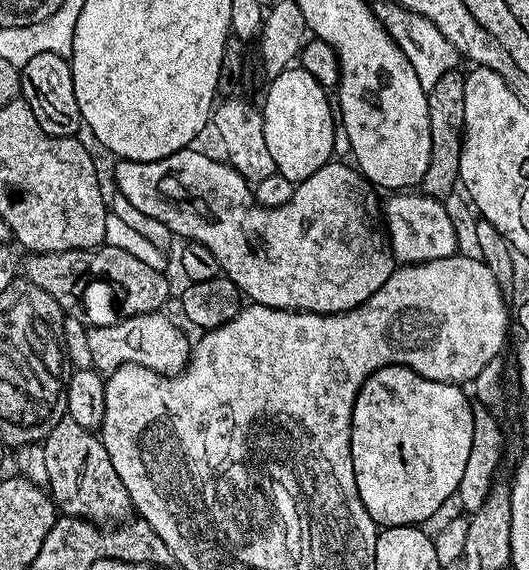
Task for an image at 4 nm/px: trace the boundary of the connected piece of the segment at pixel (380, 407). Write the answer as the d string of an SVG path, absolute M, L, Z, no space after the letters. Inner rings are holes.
M379 367L376 371L372 371L370 375L367 376L367 380L361 385L361 389L357 393L355 398L355 408L353 409L353 417L351 418L351 456L353 457L353 473L355 474L355 480L357 481L357 493L361 497L361 501L365 505L365 509L369 513L369 517L373 517L373 521L380 528L387 528L393 526L409 526L411 524L423 525L426 524L426 519L431 519L443 506L447 503L447 498L454 496L458 492L459 486L461 485L461 477L465 474L465 464L469 461L469 449L473 449L473 413L471 408L473 406L472 400L469 398L467 400L467 395L462 386L458 383L442 383L441 381L429 381L425 377L421 377L421 373L417 373L413 369L408 367Z

